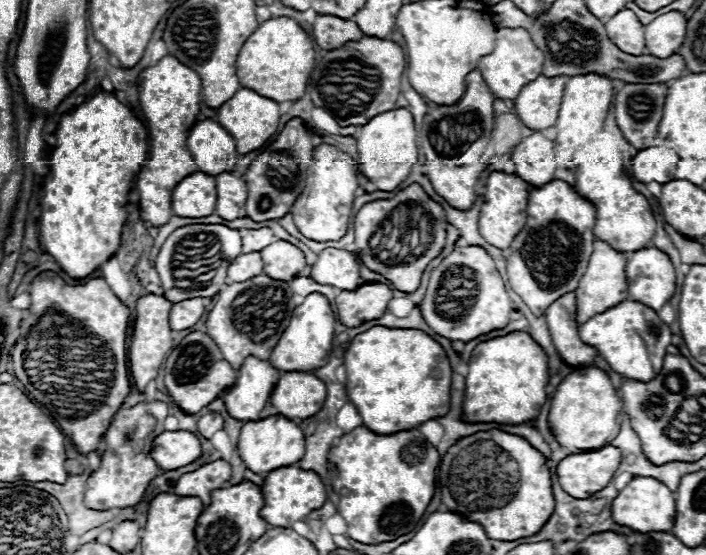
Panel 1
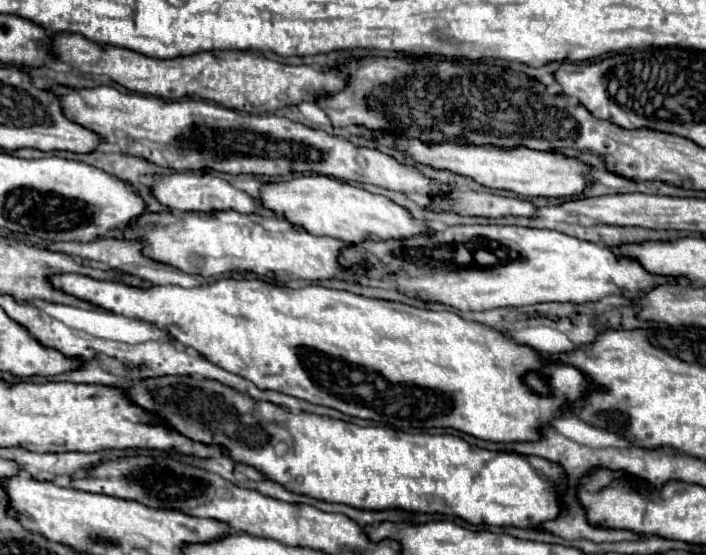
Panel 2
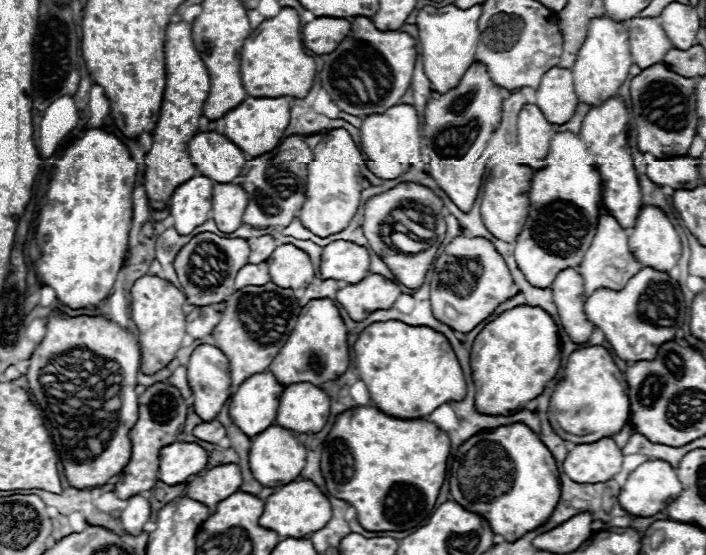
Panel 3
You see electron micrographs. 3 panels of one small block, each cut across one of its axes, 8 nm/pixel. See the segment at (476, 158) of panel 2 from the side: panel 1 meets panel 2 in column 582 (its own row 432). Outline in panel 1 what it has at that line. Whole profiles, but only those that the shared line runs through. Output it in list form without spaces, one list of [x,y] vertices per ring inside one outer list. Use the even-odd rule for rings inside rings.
[[[186,430],[176,432],[162,432],[154,438],[150,456],[156,460],[156,464],[162,470],[176,470],[182,466],[192,464],[196,458],[200,458],[202,446],[196,434]]]

